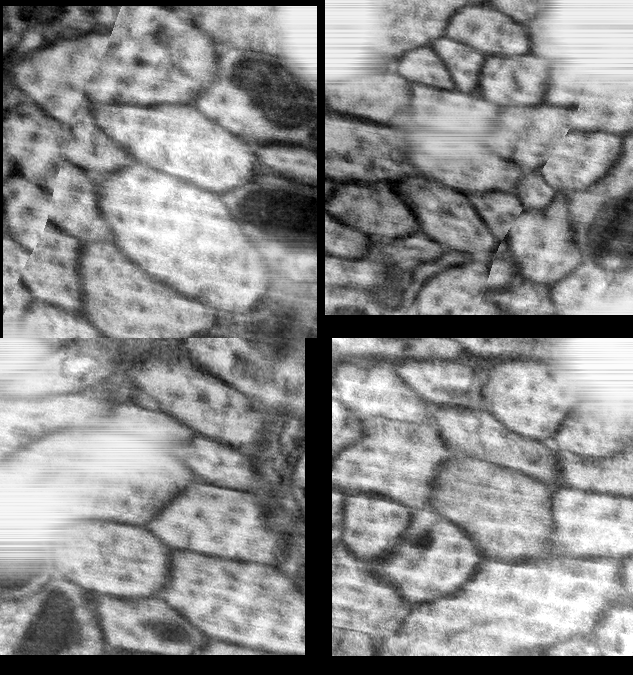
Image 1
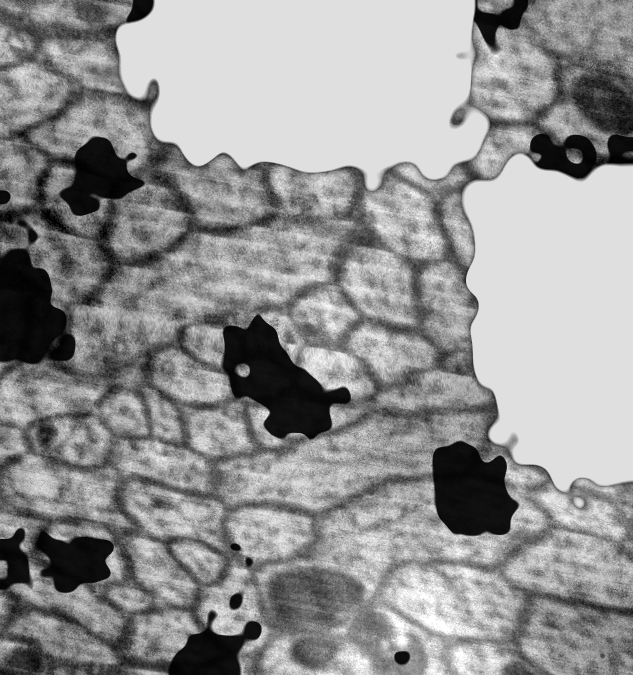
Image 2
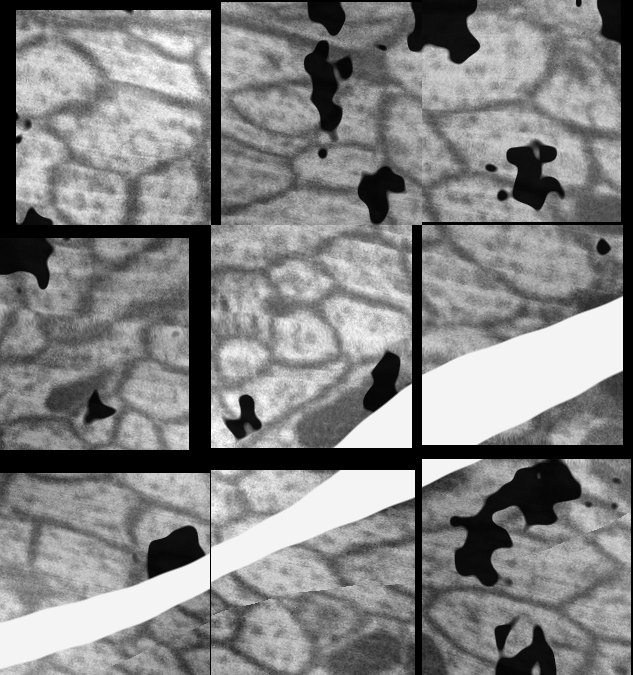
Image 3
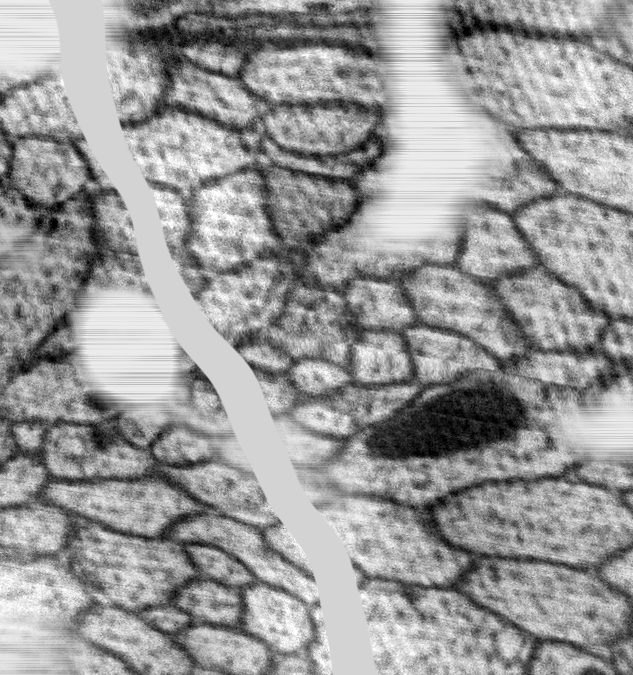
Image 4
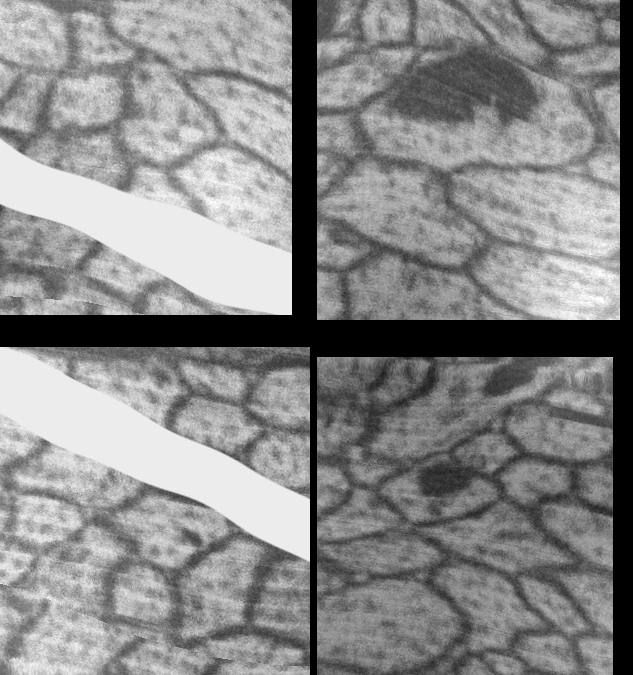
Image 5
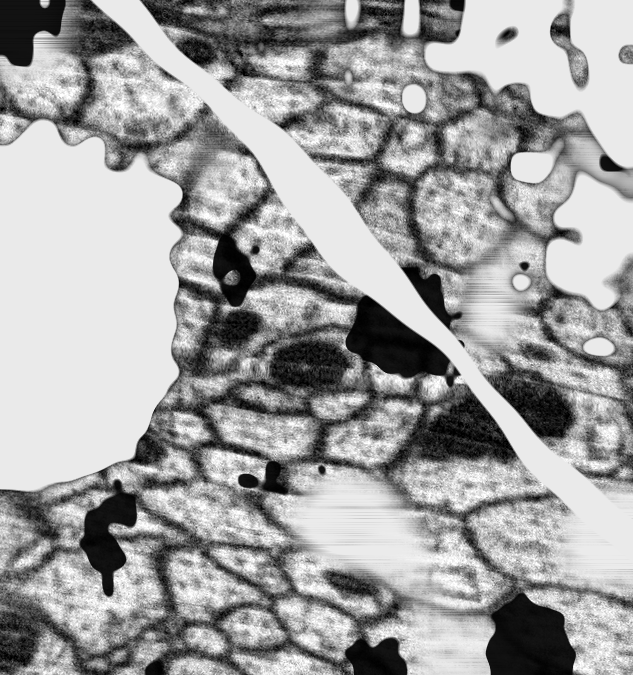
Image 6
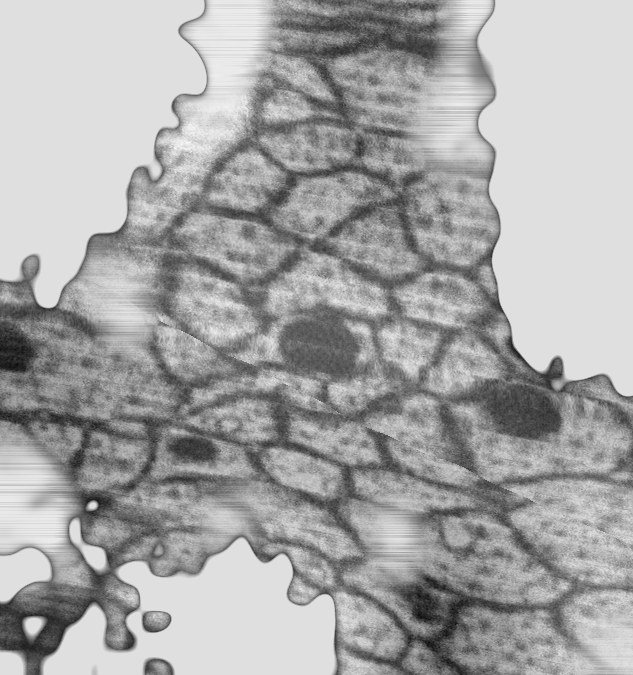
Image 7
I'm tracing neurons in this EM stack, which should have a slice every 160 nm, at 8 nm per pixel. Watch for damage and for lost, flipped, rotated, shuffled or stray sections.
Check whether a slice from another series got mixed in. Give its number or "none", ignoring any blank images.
none

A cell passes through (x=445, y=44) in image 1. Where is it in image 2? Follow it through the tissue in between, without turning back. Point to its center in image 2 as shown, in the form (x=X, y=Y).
(x=166, y=422)

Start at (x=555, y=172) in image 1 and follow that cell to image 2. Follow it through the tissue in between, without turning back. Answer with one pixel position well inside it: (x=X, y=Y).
(x=260, y=534)

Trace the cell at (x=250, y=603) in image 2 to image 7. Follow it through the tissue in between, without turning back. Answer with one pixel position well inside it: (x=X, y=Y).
(x=363, y=625)

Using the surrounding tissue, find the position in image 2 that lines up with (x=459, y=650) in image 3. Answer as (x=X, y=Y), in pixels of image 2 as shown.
(x=437, y=629)

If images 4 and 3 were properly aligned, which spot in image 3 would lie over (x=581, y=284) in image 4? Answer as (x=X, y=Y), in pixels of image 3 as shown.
(x=519, y=268)

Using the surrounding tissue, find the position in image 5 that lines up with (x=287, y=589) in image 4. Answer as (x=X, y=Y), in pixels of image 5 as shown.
(x=605, y=633)

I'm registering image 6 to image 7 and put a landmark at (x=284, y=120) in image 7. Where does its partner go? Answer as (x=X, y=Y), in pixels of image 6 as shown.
(x=317, y=112)

